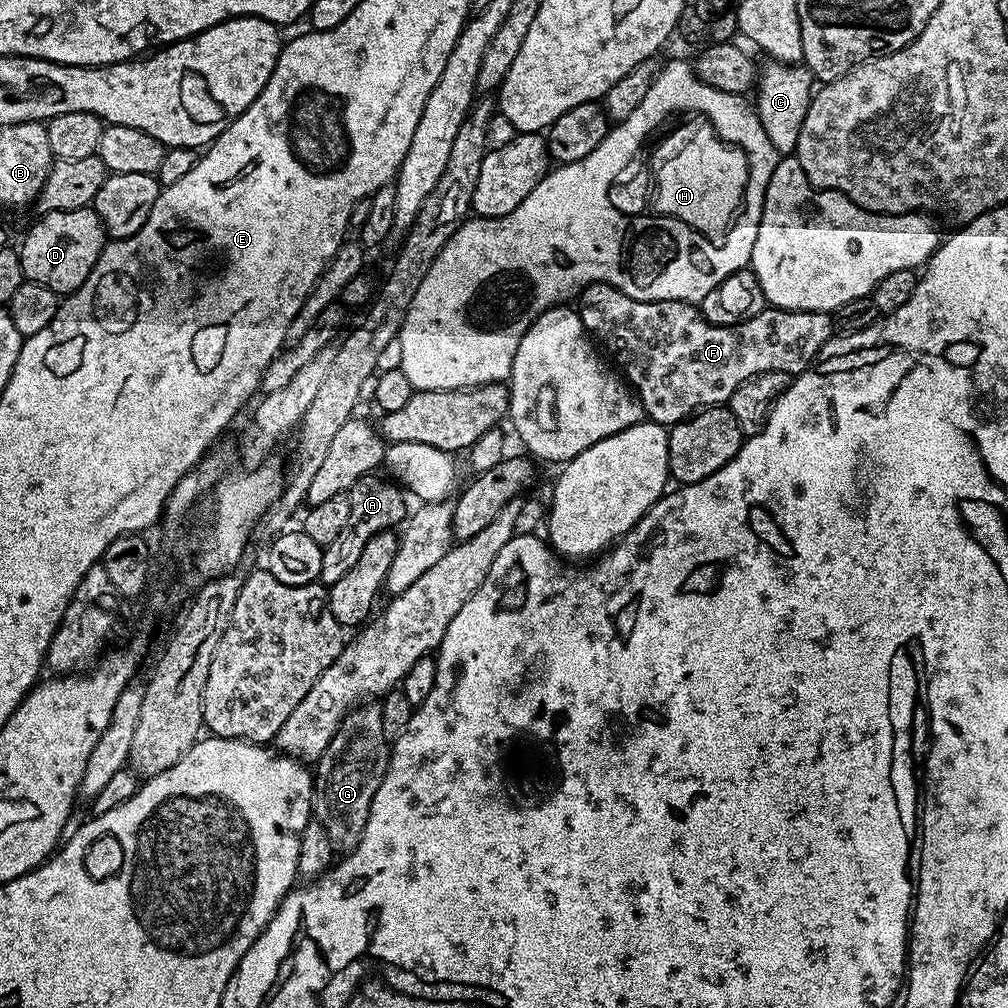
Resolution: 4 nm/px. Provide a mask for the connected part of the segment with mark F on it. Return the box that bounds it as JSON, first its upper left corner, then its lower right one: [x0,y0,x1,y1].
[578,284,834,426]

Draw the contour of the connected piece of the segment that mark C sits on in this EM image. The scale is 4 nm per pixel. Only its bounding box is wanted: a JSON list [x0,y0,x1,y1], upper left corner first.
[754,62,814,154]

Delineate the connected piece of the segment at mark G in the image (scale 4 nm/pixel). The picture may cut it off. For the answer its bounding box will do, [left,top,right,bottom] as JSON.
[314,702,390,853]

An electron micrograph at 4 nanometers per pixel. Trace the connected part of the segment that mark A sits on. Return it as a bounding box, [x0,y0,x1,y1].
[319,474,410,586]

